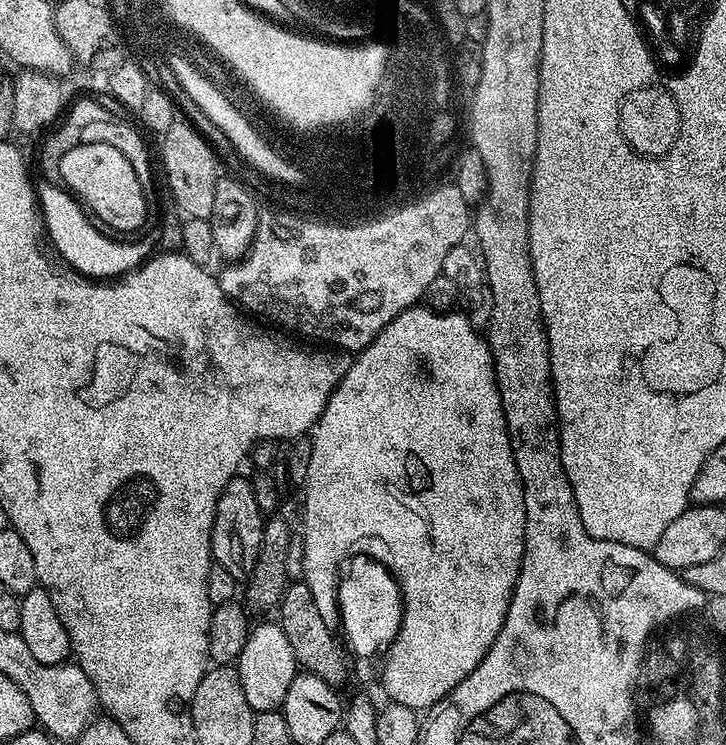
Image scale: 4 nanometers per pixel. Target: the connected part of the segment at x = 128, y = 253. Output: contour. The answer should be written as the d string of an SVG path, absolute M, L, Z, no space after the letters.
M42 180L42 183L40 181L37 183L38 203L46 233L48 232L55 248L59 251L57 252L59 257L67 261L72 268L94 280L112 280L139 267L157 249L160 229L144 232L134 242L126 242L124 240L127 239L118 239L108 235L89 218L80 202L67 189L54 184L57 183L50 180Z

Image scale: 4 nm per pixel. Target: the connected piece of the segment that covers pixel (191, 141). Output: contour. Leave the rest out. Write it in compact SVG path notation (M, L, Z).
M183 118L175 119L170 128L163 132L161 140L164 140L160 144L160 160L164 163L162 176L168 182L170 199L176 204L178 212L190 220L211 220L214 210L214 190L218 179L218 173L216 173L218 157L216 153L212 151L202 133Z

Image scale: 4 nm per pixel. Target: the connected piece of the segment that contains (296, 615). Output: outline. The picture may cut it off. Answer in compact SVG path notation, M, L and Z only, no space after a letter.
M302 582L289 583L288 589L284 591L284 597L280 599L279 612L280 629L290 642L290 650L294 650L297 665L303 671L322 678L322 682L340 686L347 678L348 672L350 676L350 664L337 633L330 626L326 626L326 621L322 619L314 602L314 594L310 594L310 586Z

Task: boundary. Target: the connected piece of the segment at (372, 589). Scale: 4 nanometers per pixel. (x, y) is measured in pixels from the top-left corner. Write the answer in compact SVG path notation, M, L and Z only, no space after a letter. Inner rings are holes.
M357 555L340 572L340 582L336 585L336 605L340 608L338 628L342 633L342 644L347 655L354 661L355 675L357 672L360 676L368 676L372 672L372 659L387 653L400 632L404 613L400 581L392 577L392 571L385 564L379 564L370 556Z

